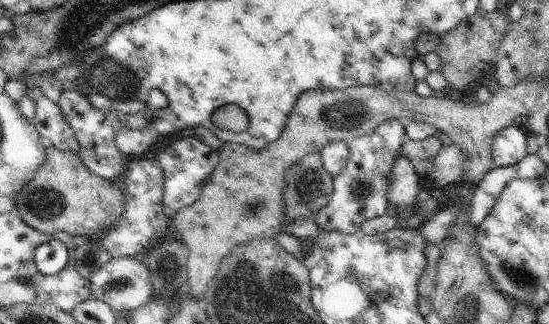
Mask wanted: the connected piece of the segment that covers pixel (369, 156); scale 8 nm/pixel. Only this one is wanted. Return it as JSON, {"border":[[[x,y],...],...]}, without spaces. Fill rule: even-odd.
{"border":[[[390,119],[378,125],[375,131],[354,138],[349,147],[345,170],[333,177],[334,192],[325,207],[313,215],[317,225],[324,230],[354,234],[362,229],[363,223],[390,212],[390,181],[395,161],[400,156],[400,147],[405,141],[404,121]]]}

